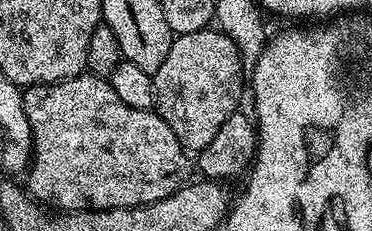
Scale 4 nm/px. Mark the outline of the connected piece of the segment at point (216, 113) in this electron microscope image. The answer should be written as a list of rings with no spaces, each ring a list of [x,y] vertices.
[[[207,26],[195,32],[175,35],[164,62],[152,74],[154,108],[187,153],[197,154],[212,142],[233,112],[244,87],[241,56],[235,42],[217,27]]]

